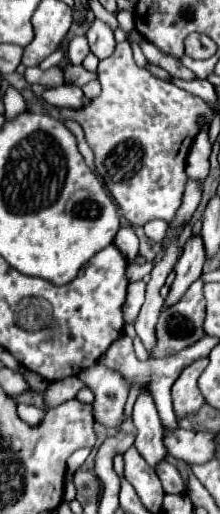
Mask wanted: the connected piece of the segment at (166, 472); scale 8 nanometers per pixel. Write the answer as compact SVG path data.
M164 459L162 463L156 465L156 473L164 487L164 493L186 493L186 479L180 475L178 467Z

